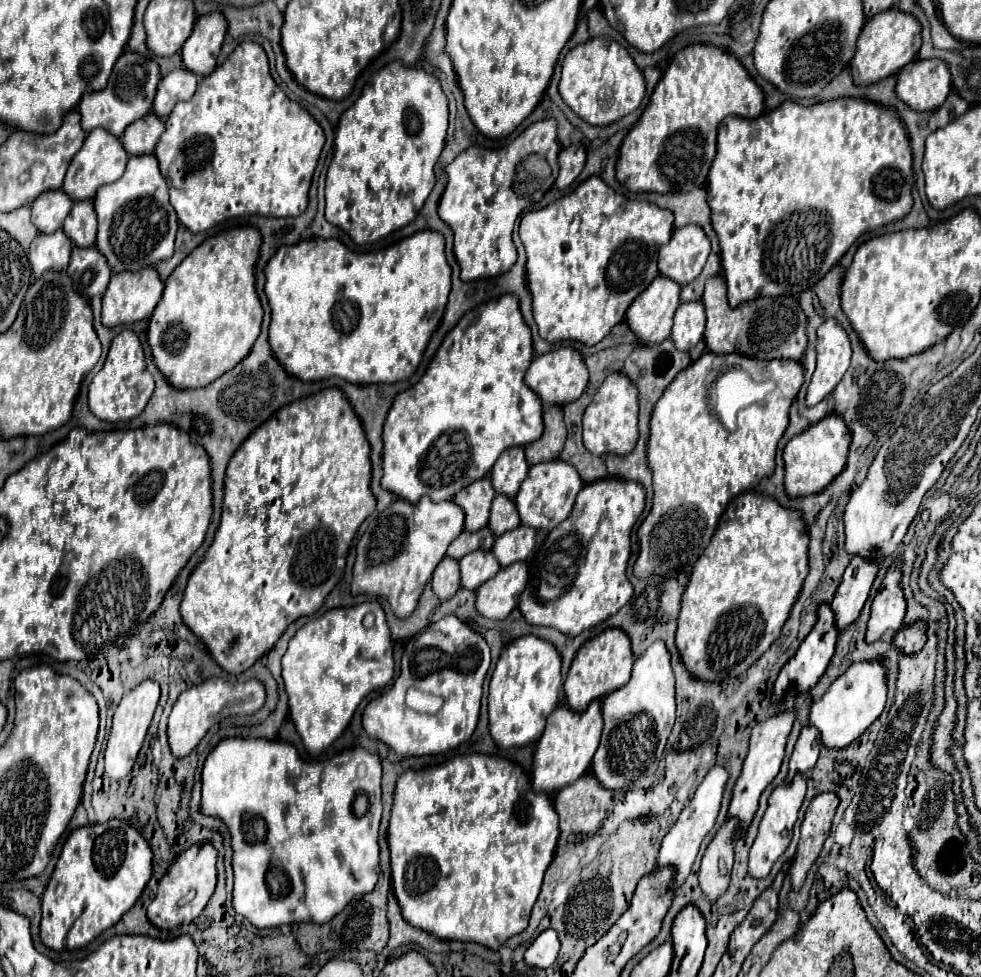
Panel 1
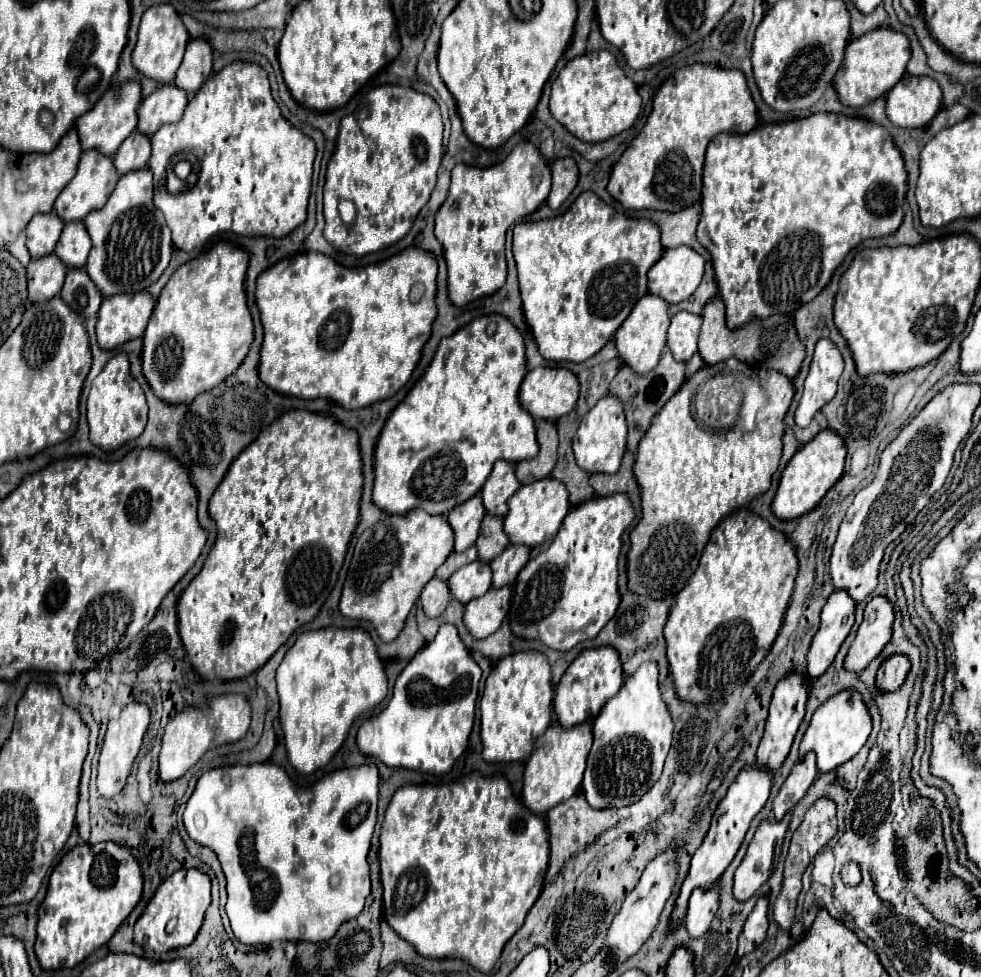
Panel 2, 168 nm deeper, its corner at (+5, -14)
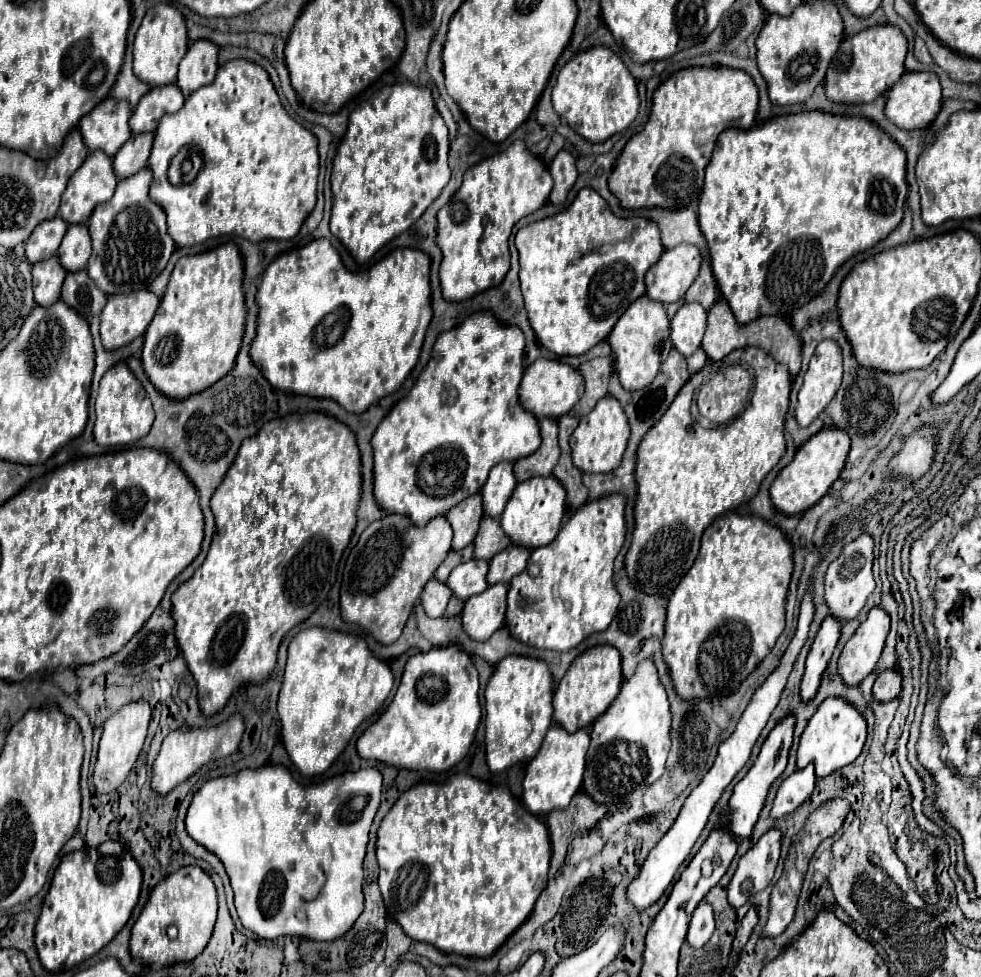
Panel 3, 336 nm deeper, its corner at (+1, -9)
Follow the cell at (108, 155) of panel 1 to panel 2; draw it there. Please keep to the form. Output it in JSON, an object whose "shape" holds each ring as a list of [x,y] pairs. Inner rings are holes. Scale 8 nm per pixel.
{"shape":[[[86,150],[80,156],[80,164],[78,164],[78,172],[76,176],[68,182],[68,186],[60,192],[54,208],[58,212],[58,216],[64,222],[74,222],[74,220],[84,220],[88,212],[102,208],[106,204],[106,200],[110,198],[116,182],[118,182],[120,174],[114,170],[114,162],[110,156],[98,154],[98,150]]]}

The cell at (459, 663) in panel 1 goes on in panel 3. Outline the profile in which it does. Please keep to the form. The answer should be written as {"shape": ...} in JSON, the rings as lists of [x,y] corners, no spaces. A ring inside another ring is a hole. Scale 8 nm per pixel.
{"shape":[[[458,645],[430,649],[408,659],[402,683],[384,711],[358,739],[362,759],[376,759],[410,771],[448,771],[468,753],[480,723],[478,671]]]}

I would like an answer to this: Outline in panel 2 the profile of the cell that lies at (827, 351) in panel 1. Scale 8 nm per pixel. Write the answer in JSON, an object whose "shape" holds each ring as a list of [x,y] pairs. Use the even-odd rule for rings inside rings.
{"shape":[[[820,338],[804,384],[802,400],[796,410],[796,424],[800,428],[806,428],[814,414],[834,398],[842,370],[844,370],[842,354],[834,346],[834,342],[830,342],[828,338]]]}

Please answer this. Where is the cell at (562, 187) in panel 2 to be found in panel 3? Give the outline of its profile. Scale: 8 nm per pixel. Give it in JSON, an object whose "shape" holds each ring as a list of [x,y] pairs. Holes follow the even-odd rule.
{"shape":[[[560,151],[552,163],[548,165],[548,171],[554,179],[554,189],[550,193],[550,203],[552,205],[562,205],[566,201],[568,191],[572,189],[578,171],[576,171],[576,159],[568,151]]]}

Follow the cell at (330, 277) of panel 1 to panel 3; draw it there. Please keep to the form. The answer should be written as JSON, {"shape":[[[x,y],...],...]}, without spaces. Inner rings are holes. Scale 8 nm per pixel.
{"shape":[[[314,239],[308,245],[294,249],[290,253],[280,255],[276,261],[272,261],[264,275],[262,275],[262,283],[258,287],[256,293],[256,303],[258,303],[258,321],[256,321],[256,337],[250,345],[250,357],[254,361],[254,365],[258,365],[260,373],[266,377],[266,381],[270,381],[270,385],[274,385],[274,389],[280,389],[284,393],[294,393],[294,395],[308,395],[308,397],[322,397],[322,399],[332,399],[336,401],[340,407],[344,407],[350,413],[364,413],[370,405],[374,405],[378,399],[394,393],[402,381],[408,377],[408,373],[414,369],[420,349],[422,349],[422,341],[424,341],[424,333],[426,327],[430,325],[432,319],[432,305],[430,305],[430,257],[418,249],[395,249],[383,259],[373,264],[366,271],[358,271],[358,273],[350,273],[346,271],[346,267],[342,265],[338,253],[334,251],[334,247],[330,245],[328,239]]]}

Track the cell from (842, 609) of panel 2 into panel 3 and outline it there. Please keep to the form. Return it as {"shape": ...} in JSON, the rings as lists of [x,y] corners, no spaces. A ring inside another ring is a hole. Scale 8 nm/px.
{"shape":[[[830,615],[824,619],[824,623],[822,623],[812,647],[810,647],[808,659],[806,659],[806,671],[804,671],[802,685],[800,685],[802,703],[808,703],[810,699],[814,699],[818,685],[820,685],[820,679],[822,679],[822,673],[824,673],[824,669],[834,653],[834,647],[838,643],[840,627],[842,625]]]}

